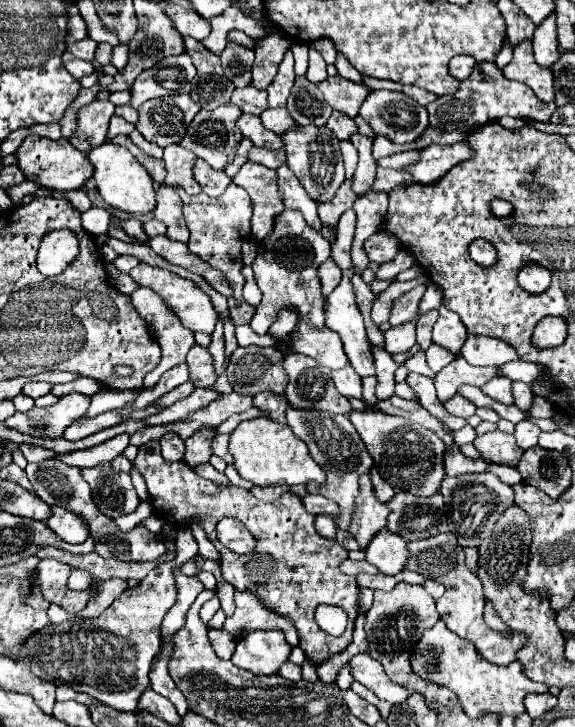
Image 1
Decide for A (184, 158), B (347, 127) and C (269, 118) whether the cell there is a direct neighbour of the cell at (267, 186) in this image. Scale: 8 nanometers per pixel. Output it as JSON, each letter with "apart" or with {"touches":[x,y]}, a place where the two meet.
{"A":"apart","B":"apart","C":"apart"}

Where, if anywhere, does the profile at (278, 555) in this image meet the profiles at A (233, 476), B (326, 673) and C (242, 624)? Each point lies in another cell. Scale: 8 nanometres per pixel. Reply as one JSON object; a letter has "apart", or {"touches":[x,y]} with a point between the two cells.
{"A":{"touches":[241,487]},"B":{"touches":[331,659]},"C":{"touches":[272,611]}}

